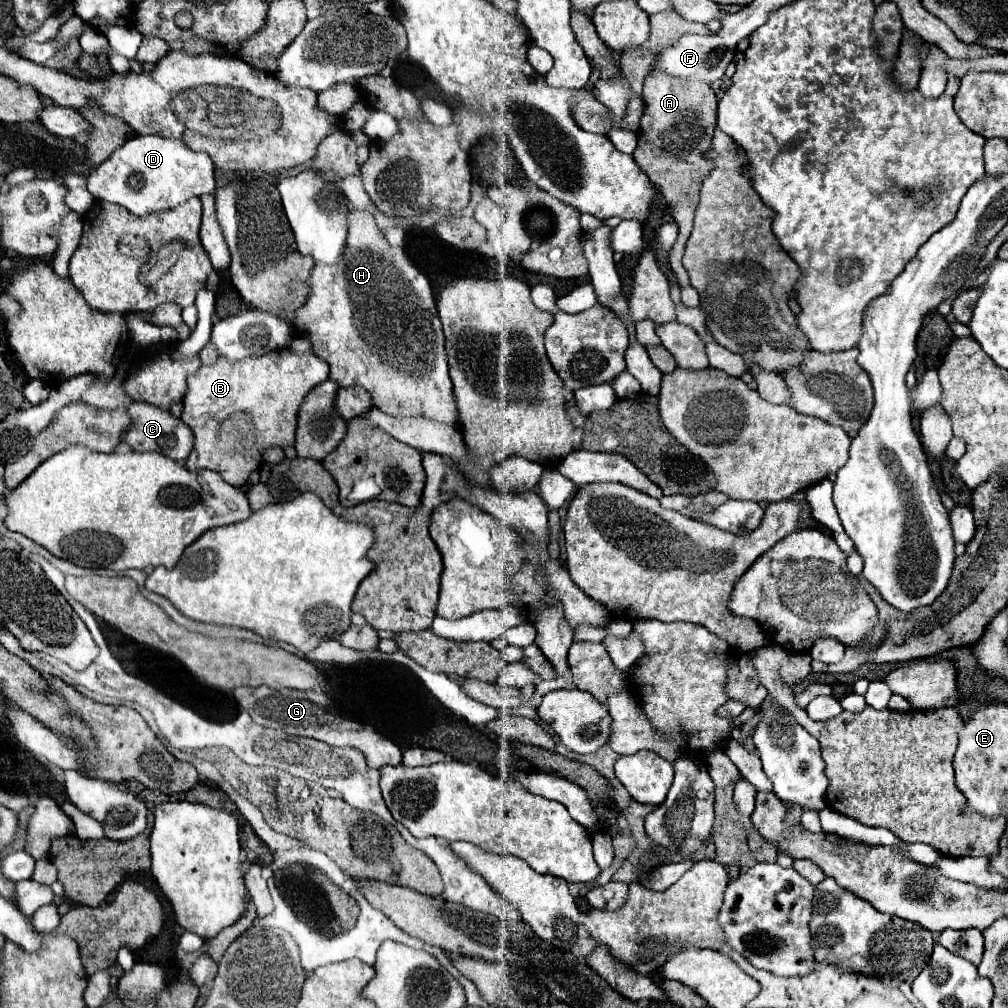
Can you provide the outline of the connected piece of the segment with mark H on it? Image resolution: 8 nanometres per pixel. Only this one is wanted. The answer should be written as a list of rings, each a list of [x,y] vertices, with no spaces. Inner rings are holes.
[[[350,211],[348,215],[348,249],[338,265],[330,267],[316,263],[310,275],[310,297],[296,311],[294,335],[304,335],[312,341],[314,353],[330,365],[330,379],[342,387],[364,387],[374,405],[392,417],[428,417],[446,425],[460,427],[452,379],[448,375],[448,361],[444,349],[442,323],[438,319],[432,285],[422,275],[406,253],[392,247],[374,223],[368,211]]]

